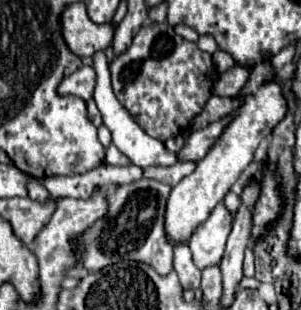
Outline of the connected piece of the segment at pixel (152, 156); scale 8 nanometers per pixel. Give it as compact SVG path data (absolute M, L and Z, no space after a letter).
M96 52L94 56L94 64L92 68L96 70L96 88L94 88L94 100L98 104L98 110L104 118L104 124L106 128L112 132L112 142L118 146L118 150L122 154L128 156L128 160L140 168L146 168L146 166L152 166L152 164L158 164L158 166L172 166L176 164L176 154L174 152L168 152L164 148L164 144L160 140L152 140L130 116L128 112L120 106L120 102L116 100L114 92L112 92L112 86L110 86L110 72L108 72L108 60L104 56L104 52Z

